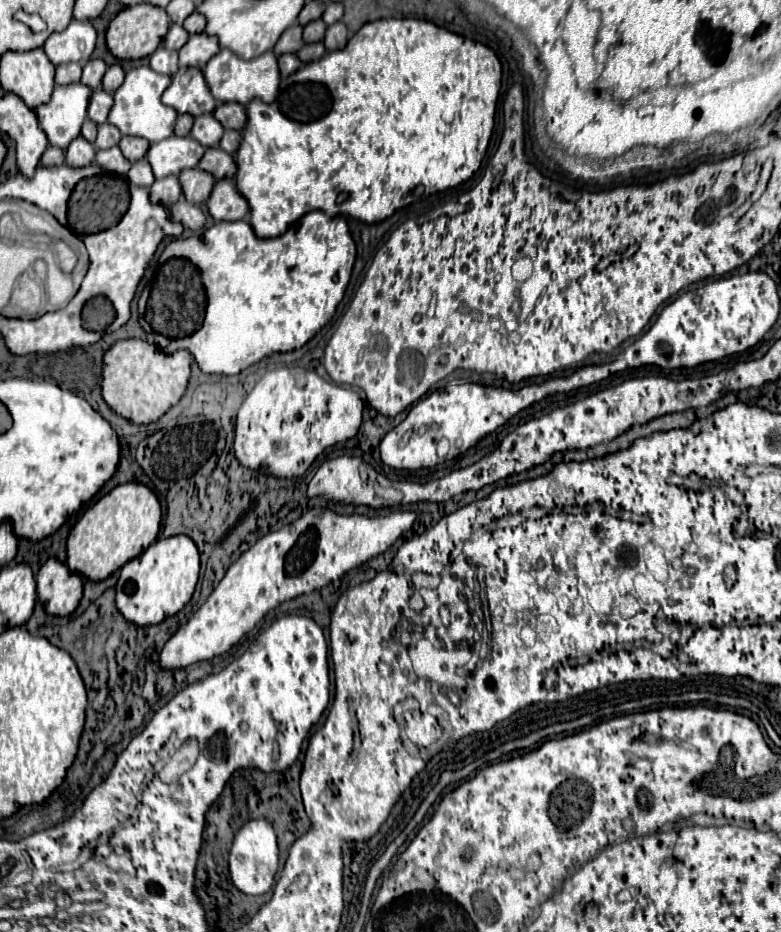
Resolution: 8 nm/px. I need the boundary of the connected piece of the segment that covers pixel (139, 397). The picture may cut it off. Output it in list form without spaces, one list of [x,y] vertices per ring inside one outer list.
[[[120,340],[104,354],[102,396],[112,410],[134,424],[156,422],[184,395],[190,378],[190,362],[192,354],[188,350],[168,354],[146,340]]]

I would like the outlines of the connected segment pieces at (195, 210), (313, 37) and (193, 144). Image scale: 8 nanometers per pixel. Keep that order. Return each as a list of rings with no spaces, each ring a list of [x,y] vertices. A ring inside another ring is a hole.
[[[180,198],[180,200],[170,208],[170,214],[172,214],[172,220],[180,222],[184,228],[190,228],[190,230],[200,230],[200,228],[204,226],[204,222],[206,222],[204,212],[202,212],[198,206],[186,202],[184,198]]]
[[[314,20],[312,24],[304,26],[304,42],[322,42],[326,34],[326,24],[322,20]]]
[[[170,136],[162,142],[150,144],[150,150],[146,154],[156,178],[170,174],[178,176],[186,168],[196,168],[202,156],[204,148],[192,136]]]

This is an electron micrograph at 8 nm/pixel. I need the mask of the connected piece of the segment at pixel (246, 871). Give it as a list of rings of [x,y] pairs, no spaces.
[[[266,818],[248,820],[236,834],[234,844],[230,848],[230,874],[232,882],[244,894],[264,894],[272,888],[274,876],[278,870],[278,842],[272,824]]]

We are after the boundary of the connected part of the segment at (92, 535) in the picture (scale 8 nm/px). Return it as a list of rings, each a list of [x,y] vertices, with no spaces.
[[[120,484],[102,496],[74,524],[68,536],[68,568],[90,580],[104,580],[128,560],[140,556],[158,536],[162,508],[156,494],[144,484]]]

